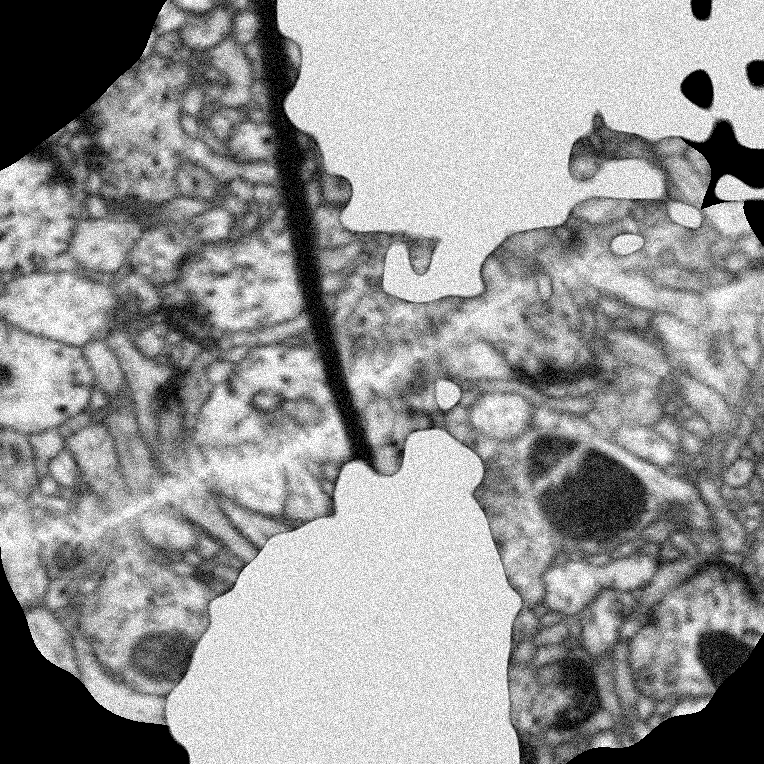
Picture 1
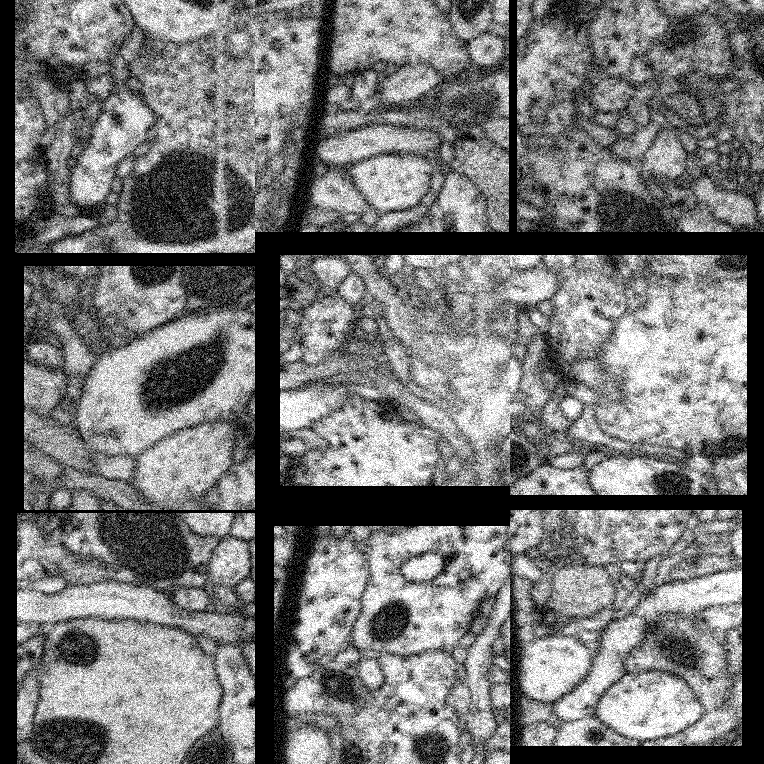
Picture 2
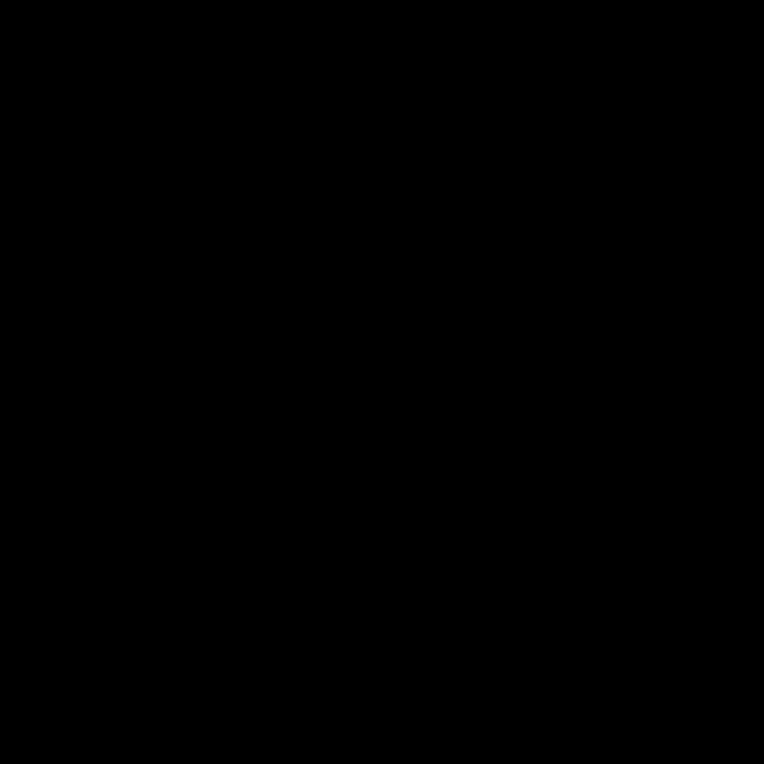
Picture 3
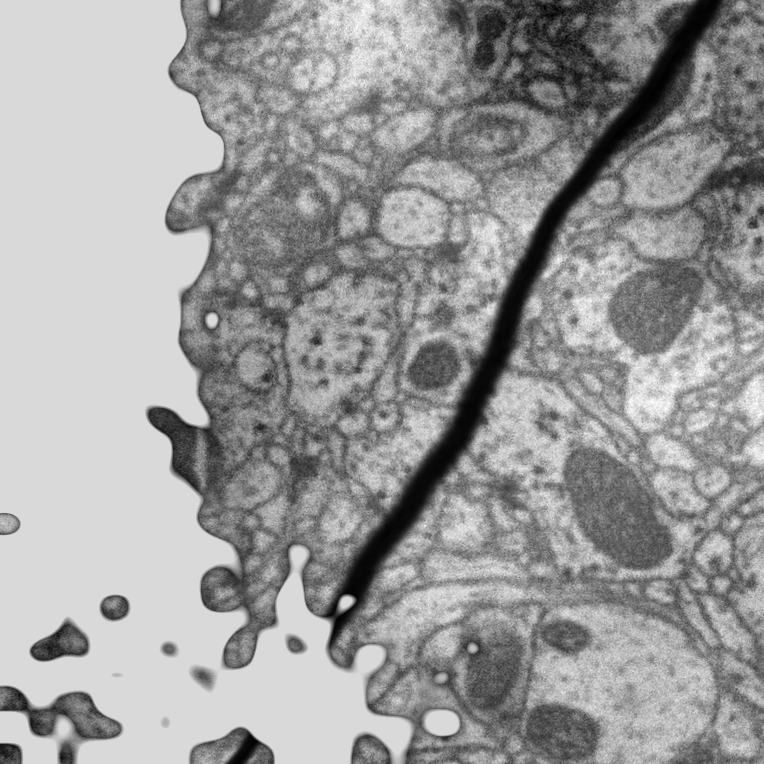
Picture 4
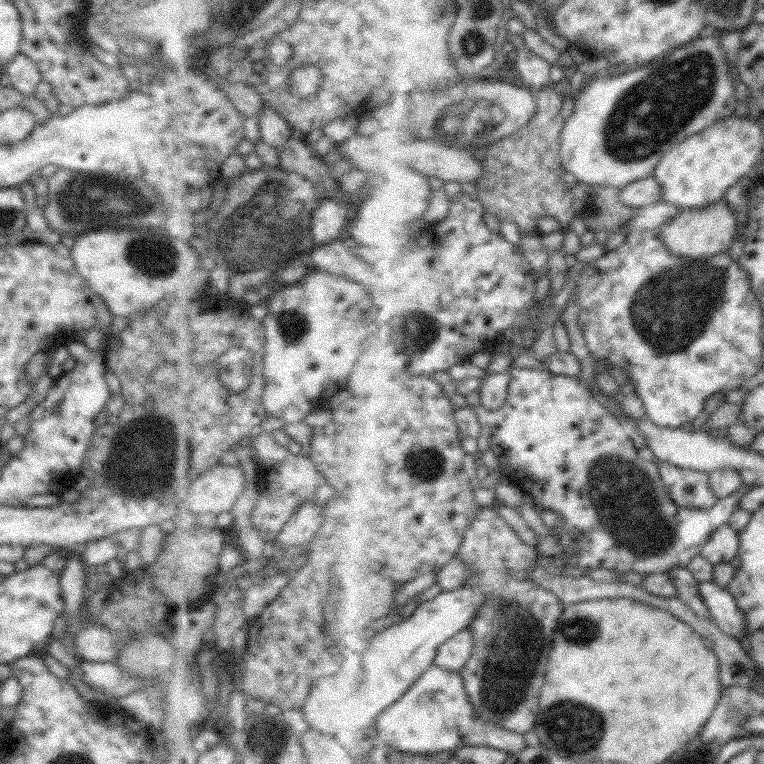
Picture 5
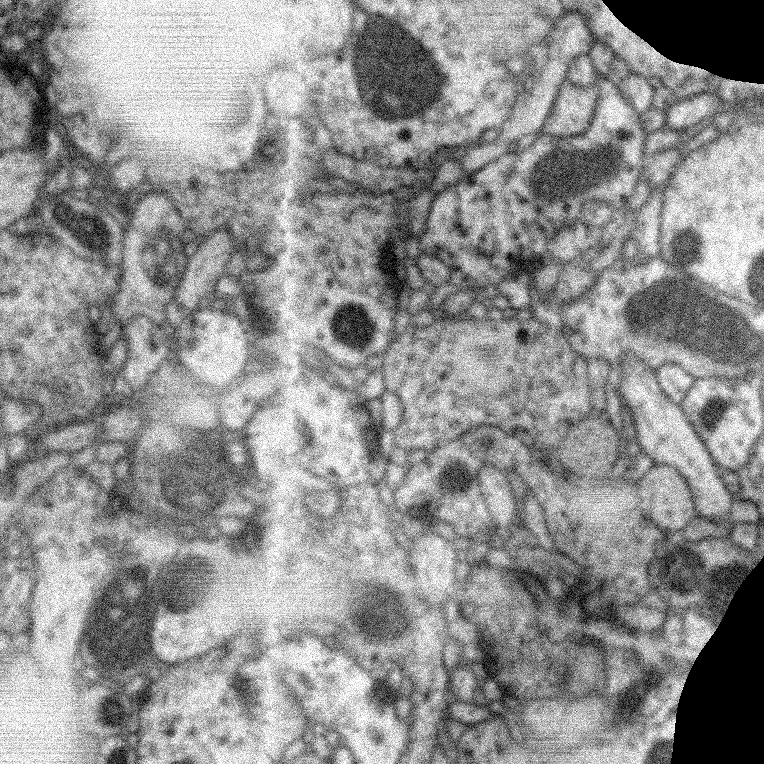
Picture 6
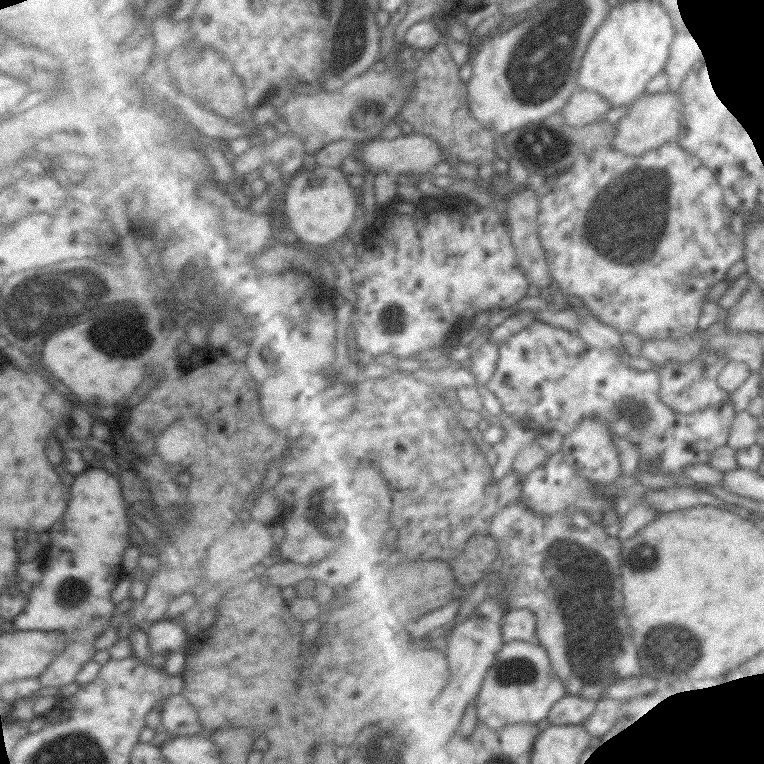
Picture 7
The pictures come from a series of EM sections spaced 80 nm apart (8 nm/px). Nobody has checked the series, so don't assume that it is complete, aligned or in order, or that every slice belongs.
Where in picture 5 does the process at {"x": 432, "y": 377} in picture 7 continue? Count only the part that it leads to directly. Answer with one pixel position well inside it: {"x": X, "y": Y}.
{"x": 553, "y": 436}

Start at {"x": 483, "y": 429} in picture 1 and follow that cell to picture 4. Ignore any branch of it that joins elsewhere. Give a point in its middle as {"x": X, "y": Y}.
{"x": 258, "y": 482}

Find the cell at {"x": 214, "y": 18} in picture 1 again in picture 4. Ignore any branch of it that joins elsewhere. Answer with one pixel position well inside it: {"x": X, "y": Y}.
{"x": 760, "y": 450}

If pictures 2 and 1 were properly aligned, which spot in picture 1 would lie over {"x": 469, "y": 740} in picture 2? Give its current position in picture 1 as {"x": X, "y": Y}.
{"x": 344, "y": 265}

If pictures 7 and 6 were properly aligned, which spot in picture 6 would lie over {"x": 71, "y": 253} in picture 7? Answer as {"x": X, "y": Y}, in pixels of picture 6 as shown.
{"x": 90, "y": 583}

